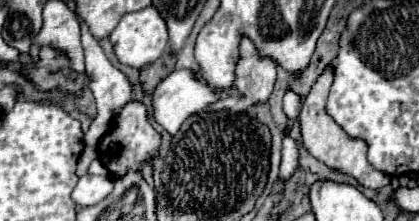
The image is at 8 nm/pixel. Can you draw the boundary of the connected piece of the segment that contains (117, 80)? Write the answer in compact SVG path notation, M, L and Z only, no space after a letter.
M80 25L82 27L82 45L84 45L84 53L86 53L86 73L88 73L88 87L92 89L94 97L96 97L96 105L98 105L98 115L96 119L92 121L90 129L86 131L86 137L84 137L84 150L80 159L78 159L78 165L76 169L76 175L81 177L87 173L87 170L92 161L98 157L97 147L100 143L100 139L106 135L108 131L108 123L112 119L112 111L120 111L128 101L130 101L130 81L124 73L120 73L104 55L104 51L98 47L98 41L94 37L90 37L90 31L86 29L86 25Z

